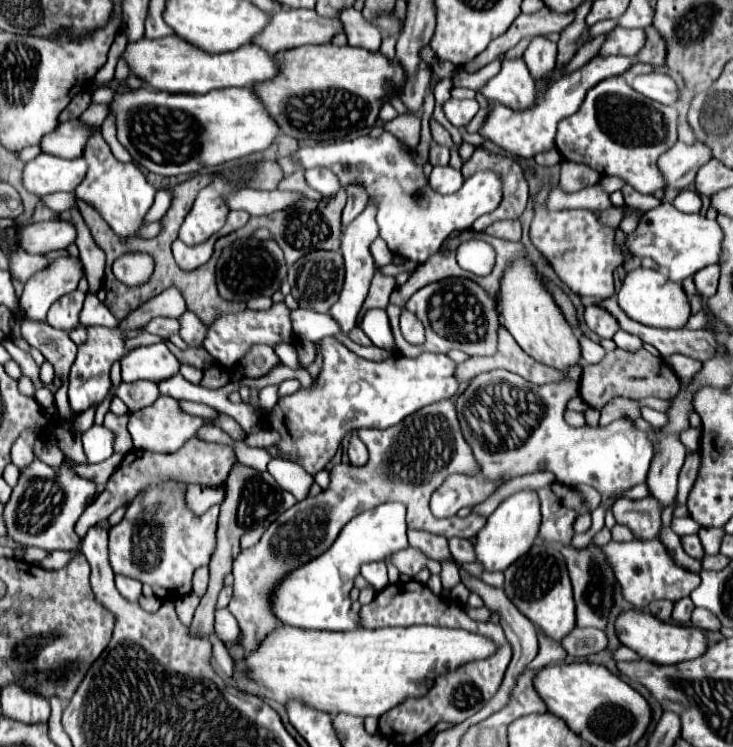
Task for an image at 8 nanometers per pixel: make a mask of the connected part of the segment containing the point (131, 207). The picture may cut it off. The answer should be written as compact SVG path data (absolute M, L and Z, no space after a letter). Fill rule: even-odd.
M96 132L88 140L88 150L84 150L84 158L88 158L90 168L84 182L76 188L76 196L84 198L86 202L92 202L92 206L100 210L102 218L116 232L116 236L120 236L122 240L136 238L138 232L146 226L144 216L154 204L156 188L148 184L146 176L140 172L140 168L134 162L128 162L128 164L118 162L100 132Z

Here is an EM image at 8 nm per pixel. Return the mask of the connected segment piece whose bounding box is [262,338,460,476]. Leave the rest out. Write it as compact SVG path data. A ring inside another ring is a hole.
M334 338L320 340L318 350L322 354L322 372L312 390L300 388L292 396L278 400L276 410L262 420L266 428L280 426L282 440L278 446L286 452L284 458L298 462L312 476L330 462L348 430L390 428L416 410L458 392L458 364L446 354L424 352L416 358L390 356L384 362L370 362L358 358Z

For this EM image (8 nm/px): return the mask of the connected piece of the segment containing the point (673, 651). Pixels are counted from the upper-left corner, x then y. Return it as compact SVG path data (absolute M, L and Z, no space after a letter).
M628 610L622 612L616 620L616 636L622 644L638 652L644 660L654 664L680 664L686 660L696 660L704 656L708 650L708 640L700 628L688 628L688 626L676 626L662 620L656 620L648 612L640 610Z

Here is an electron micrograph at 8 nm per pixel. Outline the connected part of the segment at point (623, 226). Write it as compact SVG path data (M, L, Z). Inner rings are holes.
M626 208L628 210L628 214L624 216L624 220L620 222L620 230L624 232L624 234L632 234L634 230L636 230L636 214L642 214L642 212L638 212L638 210L632 210L632 208Z

